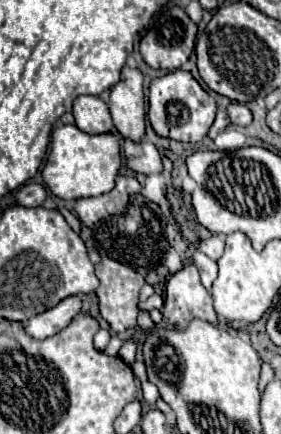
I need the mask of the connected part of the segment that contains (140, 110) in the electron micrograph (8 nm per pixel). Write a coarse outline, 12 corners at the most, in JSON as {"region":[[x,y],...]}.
{"region":[[122,68],[108,108],[116,130],[138,142],[146,104],[142,72]]}

